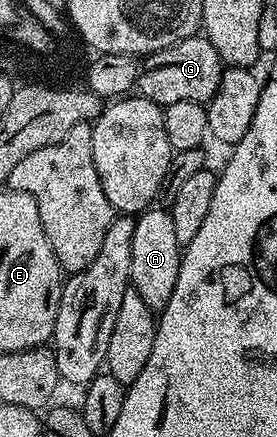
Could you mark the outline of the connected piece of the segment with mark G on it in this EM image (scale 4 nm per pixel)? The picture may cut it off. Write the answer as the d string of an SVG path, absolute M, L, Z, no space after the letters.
M195 34L176 42L159 52L149 53L141 61L138 70L137 95L160 105L172 102L208 102L220 86L224 71L222 60L216 54L216 46L205 35Z

